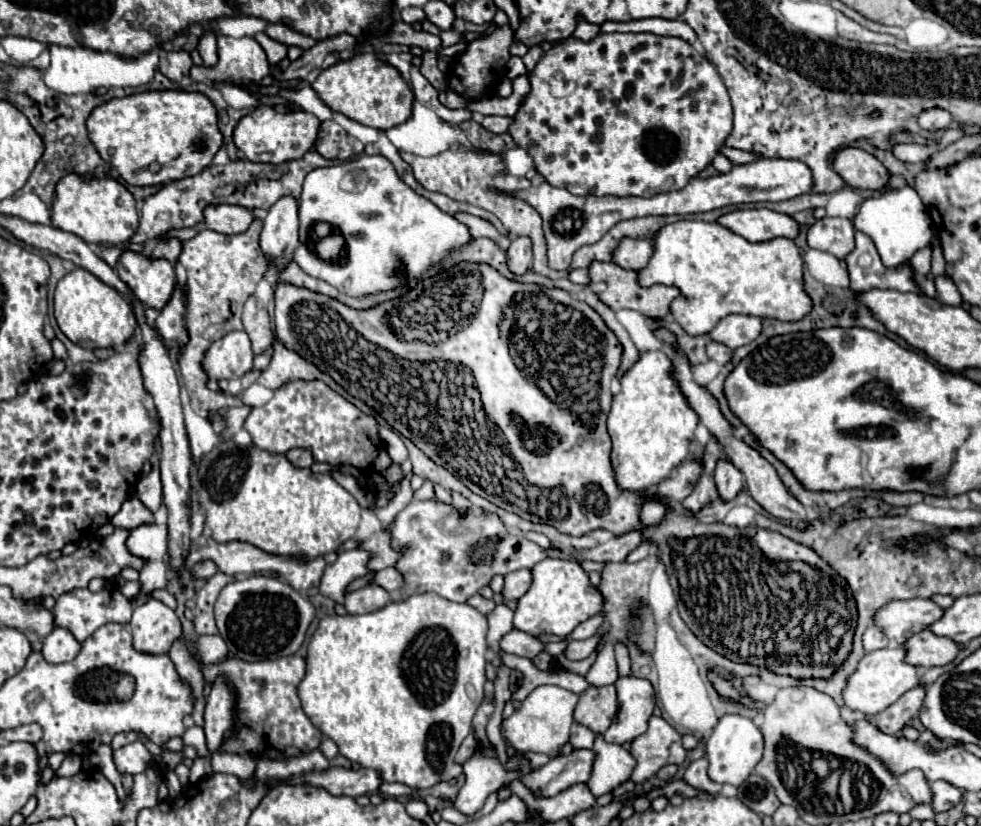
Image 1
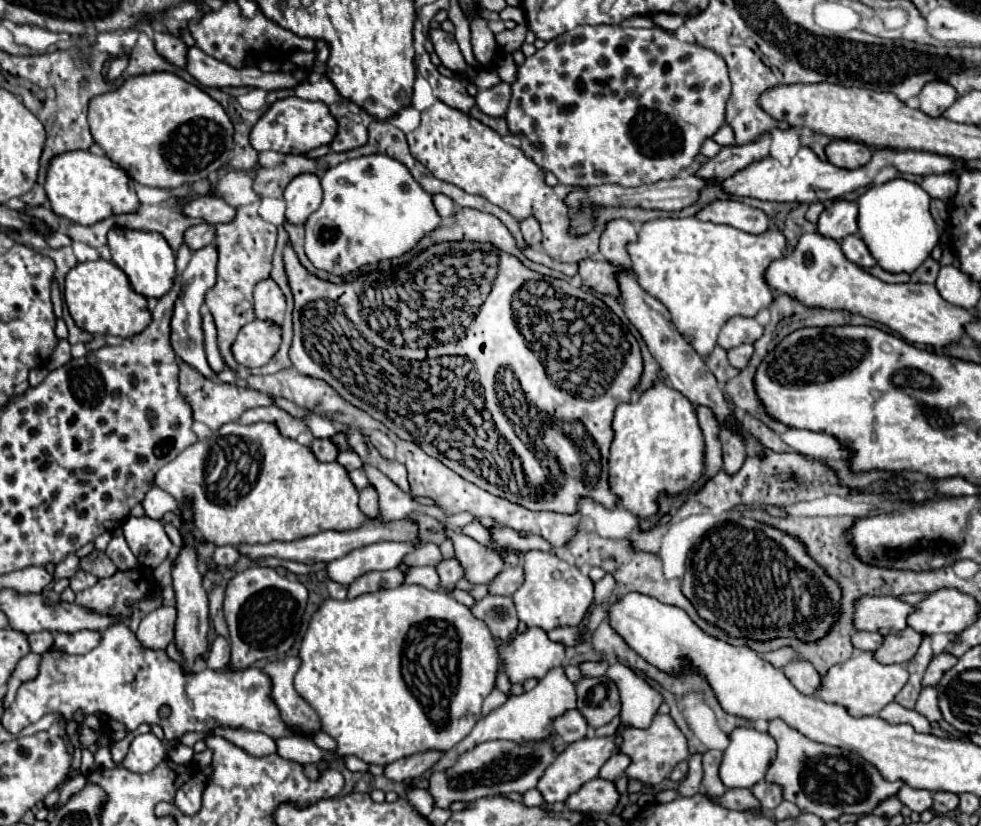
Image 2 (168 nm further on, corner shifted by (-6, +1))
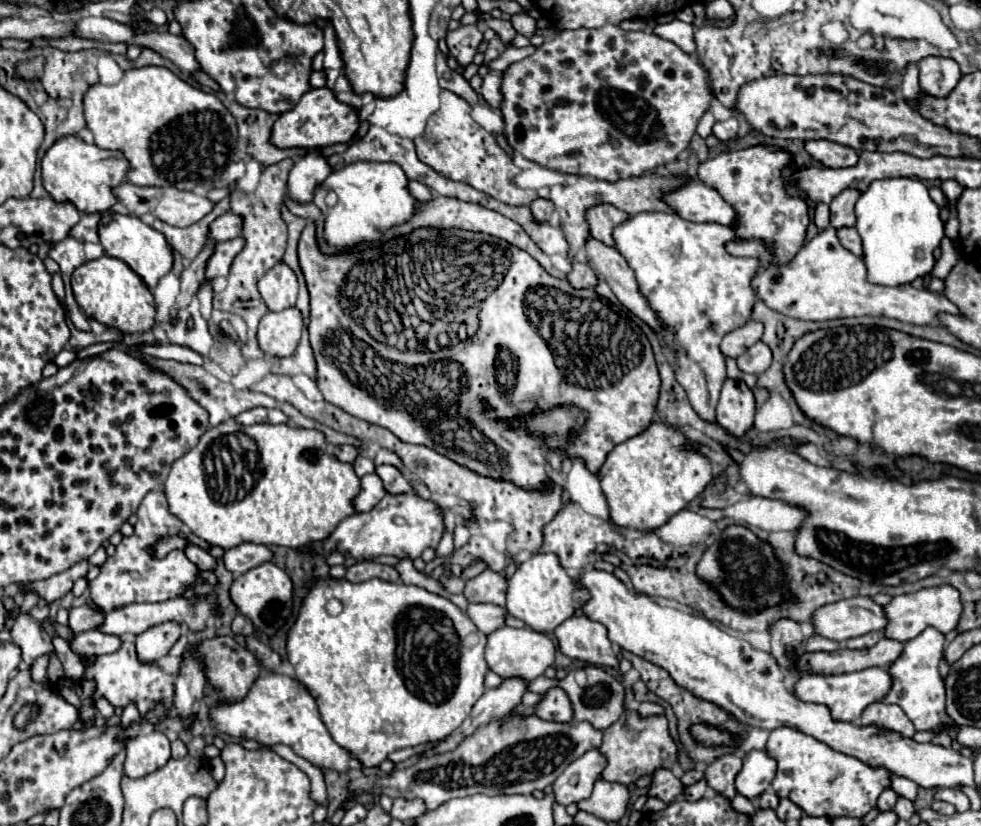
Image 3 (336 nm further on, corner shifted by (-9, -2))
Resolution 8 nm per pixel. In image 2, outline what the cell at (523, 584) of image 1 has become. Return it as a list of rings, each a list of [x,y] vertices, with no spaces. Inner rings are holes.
[[[506,565],[506,567],[488,583],[488,591],[490,591],[490,595],[512,595],[512,593],[520,587],[520,581],[524,581],[524,571],[522,571],[522,567]]]

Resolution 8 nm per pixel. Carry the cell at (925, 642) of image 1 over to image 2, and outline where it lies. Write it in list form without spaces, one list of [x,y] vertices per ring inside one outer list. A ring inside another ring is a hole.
[[[906,627],[900,633],[886,635],[884,643],[874,651],[874,659],[878,663],[904,663],[910,661],[916,655],[916,649],[920,647],[920,633]]]

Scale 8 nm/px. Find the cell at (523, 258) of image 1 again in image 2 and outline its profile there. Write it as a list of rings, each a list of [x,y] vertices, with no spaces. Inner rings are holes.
[[[526,217],[526,219],[520,223],[520,229],[522,229],[524,239],[526,239],[532,247],[540,247],[542,229],[540,229],[540,223],[538,223],[536,217]]]

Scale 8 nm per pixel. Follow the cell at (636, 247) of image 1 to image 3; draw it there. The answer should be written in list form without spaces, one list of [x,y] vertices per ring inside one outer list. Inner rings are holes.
[[[599,204],[599,206],[587,210],[587,222],[591,228],[591,236],[611,248],[615,246],[615,240],[611,236],[613,228],[623,224],[627,218],[629,218],[629,214],[617,210],[611,204]]]

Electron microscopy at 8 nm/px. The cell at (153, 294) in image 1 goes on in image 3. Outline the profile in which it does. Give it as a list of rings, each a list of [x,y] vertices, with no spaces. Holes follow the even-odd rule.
[[[107,214],[99,224],[99,242],[105,248],[107,256],[123,260],[149,288],[155,288],[159,278],[171,272],[173,266],[173,250],[169,248],[165,236],[151,226],[143,224],[139,218],[121,216],[121,214]]]

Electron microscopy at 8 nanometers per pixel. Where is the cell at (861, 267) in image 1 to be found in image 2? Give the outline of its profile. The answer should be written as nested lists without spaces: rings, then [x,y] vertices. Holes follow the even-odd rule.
[[[846,235],[846,237],[840,241],[840,245],[842,245],[844,255],[846,255],[852,263],[856,263],[856,265],[860,265],[860,267],[864,267],[864,269],[870,269],[872,265],[876,265],[876,261],[872,259],[872,255],[868,253],[868,247],[864,245],[864,241],[862,241],[858,235]]]

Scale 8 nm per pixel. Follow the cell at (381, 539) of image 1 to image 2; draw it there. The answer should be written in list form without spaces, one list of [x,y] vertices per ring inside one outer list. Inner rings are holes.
[[[422,543],[412,553],[408,553],[408,557],[404,557],[404,563],[410,567],[422,567],[422,565],[436,567],[440,561],[442,561],[442,553],[432,543]]]

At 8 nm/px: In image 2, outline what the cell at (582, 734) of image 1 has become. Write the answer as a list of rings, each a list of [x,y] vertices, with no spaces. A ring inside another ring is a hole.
[[[570,709],[570,711],[562,713],[560,717],[552,719],[550,727],[554,729],[554,733],[558,733],[558,737],[562,737],[562,741],[566,745],[570,745],[578,739],[584,739],[588,733],[588,725],[578,709]]]

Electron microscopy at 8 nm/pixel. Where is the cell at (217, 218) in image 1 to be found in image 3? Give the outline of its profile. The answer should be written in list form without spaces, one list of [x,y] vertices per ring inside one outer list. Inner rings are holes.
[[[123,184],[119,188],[113,190],[115,196],[119,198],[121,204],[125,204],[129,210],[133,210],[135,214],[153,214],[155,218],[171,224],[171,226],[191,226],[195,222],[199,222],[203,216],[207,216],[211,210],[213,210],[213,202],[203,196],[203,194],[195,194],[195,192],[183,192],[183,190],[177,190],[173,186],[167,186],[167,188],[157,188],[157,186],[151,186],[151,188],[141,188],[141,186],[135,186],[135,184]]]

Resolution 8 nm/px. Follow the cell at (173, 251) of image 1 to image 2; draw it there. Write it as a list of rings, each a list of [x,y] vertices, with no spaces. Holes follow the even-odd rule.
[[[210,223],[196,225],[196,227],[188,229],[188,233],[184,235],[184,241],[186,241],[186,245],[188,245],[192,251],[210,245],[214,239],[216,239],[216,227],[210,225]]]

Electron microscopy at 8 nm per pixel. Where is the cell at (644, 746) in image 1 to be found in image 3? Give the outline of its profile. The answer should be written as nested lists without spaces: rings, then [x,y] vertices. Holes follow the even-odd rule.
[[[625,710],[623,716],[605,730],[601,752],[609,762],[601,776],[619,784],[631,784],[641,776],[653,776],[659,768],[673,768],[677,764],[677,744],[669,734],[667,718],[663,714],[641,718],[635,710]],[[629,732],[637,732],[637,736],[627,736]]]

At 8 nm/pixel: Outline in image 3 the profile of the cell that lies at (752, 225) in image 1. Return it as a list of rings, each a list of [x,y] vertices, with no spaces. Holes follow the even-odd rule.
[[[687,180],[683,188],[665,196],[665,200],[689,222],[715,222],[723,226],[739,224],[735,208],[731,208],[715,188],[707,188],[701,180]]]

